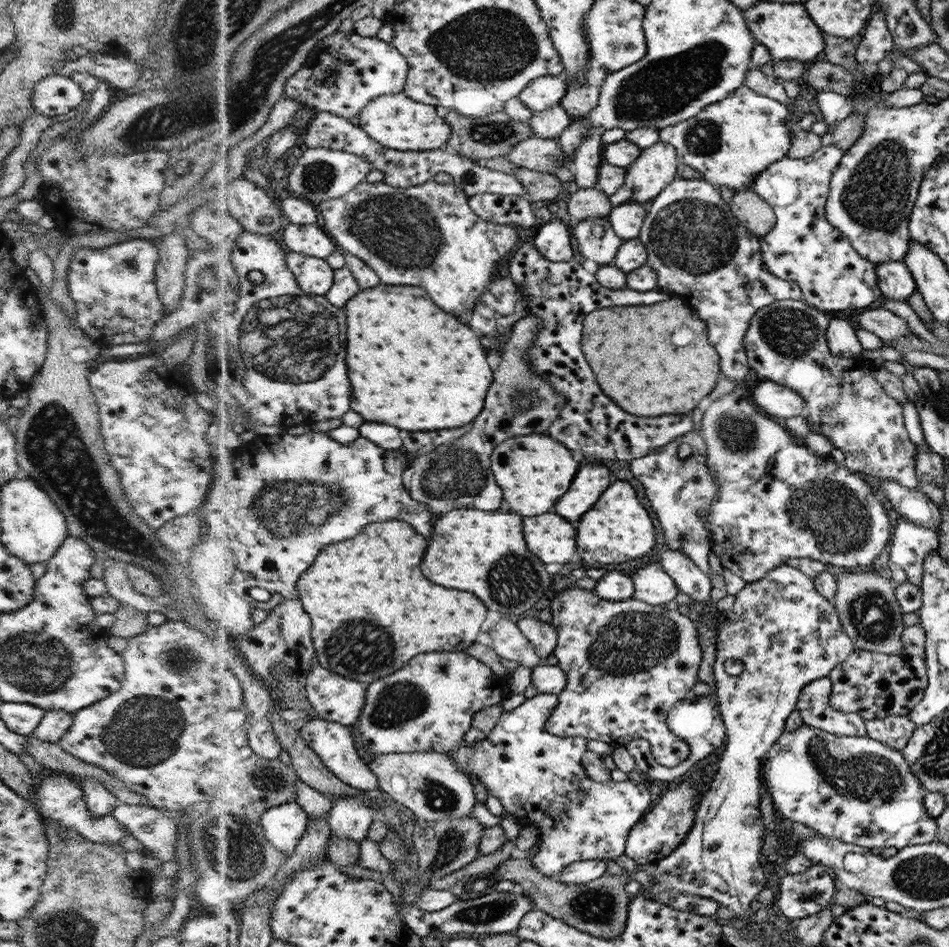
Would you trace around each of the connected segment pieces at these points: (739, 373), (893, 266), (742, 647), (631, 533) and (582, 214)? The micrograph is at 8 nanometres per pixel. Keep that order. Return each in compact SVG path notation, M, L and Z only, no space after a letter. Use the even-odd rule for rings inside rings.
M676 178L664 188L647 205L647 215L637 237L648 249L648 266L656 271L660 289L668 288L674 292L674 296L692 302L698 316L710 324L710 340L714 340L714 344L718 344L718 352L722 352L722 377L736 380L737 387L749 386L754 377L744 339L753 317L762 308L780 300L802 299L804 293L801 285L791 280L782 280L782 277L774 276L769 271L761 255L761 238L754 236L734 216L730 205L720 197L720 190L702 178Z
M886 261L876 264L881 291L890 300L906 302L917 290L917 283L904 261Z
M782 564L757 582L747 583L735 594L735 603L725 615L726 620L718 628L713 673L722 720L728 729L726 748L712 760L719 766L717 776L698 804L690 832L678 849L655 864L649 873L658 888L715 900L720 907L731 910L740 921L752 925L752 917L744 917L744 914L750 914L750 902L756 900L766 883L762 864L766 822L762 817L760 795L765 755L784 734L787 718L797 708L804 688L813 680L827 677L858 648L845 632L833 601L822 596L813 580L793 565ZM730 658L738 659L744 665L741 675L731 676L724 671L724 662Z
M618 479L610 485L610 492L598 500L598 508L594 508L590 516L582 516L578 526L578 554L592 566L610 568L615 564L636 560L648 554L654 548L654 542L656 534L652 518L638 500L636 490L628 482Z
M594 187L578 189L567 202L567 212L575 221L606 217L612 208L609 196Z

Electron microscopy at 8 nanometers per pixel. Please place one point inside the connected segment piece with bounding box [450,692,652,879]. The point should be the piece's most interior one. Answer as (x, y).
(537, 776)

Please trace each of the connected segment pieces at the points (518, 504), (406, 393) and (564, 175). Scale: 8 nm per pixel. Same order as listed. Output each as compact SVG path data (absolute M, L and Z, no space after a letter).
M546 433L509 439L495 448L492 460L494 476L498 476L498 484L506 488L506 502L510 510L520 516L538 516L548 512L570 488L579 463L572 460L569 448Z
M382 284L358 294L346 308L350 314L348 364L356 412L372 422L386 422L410 432L460 428L480 414L486 392L493 384L482 344L466 324L442 310L426 288Z
M530 136L514 146L506 157L509 162L520 168L549 172L561 182L575 181L569 170L570 165L561 162L563 156L557 138Z

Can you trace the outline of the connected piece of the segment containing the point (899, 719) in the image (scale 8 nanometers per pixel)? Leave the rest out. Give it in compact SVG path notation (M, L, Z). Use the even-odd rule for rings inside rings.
M890 716L882 719L865 721L867 735L874 740L884 741L890 748L902 750L916 730L916 724L907 716Z

